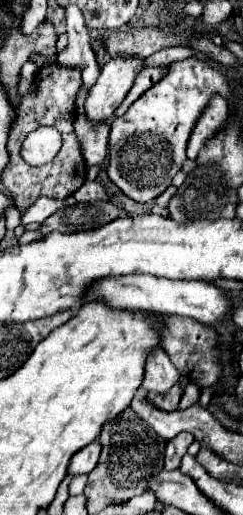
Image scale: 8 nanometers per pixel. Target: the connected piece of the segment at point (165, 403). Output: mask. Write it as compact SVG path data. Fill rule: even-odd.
M173 387L173 391L167 391L165 395L157 395L157 393L149 393L149 401L161 409L161 411L177 411L179 399L181 399L181 387Z

